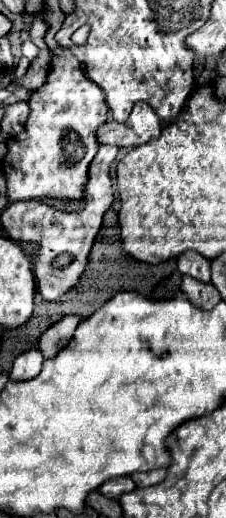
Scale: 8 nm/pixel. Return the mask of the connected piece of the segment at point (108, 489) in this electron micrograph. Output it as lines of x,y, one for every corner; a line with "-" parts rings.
127,476
127,478
109,478
107,482
103,482
103,486
99,486
99,492
107,498
119,498
125,492
135,490
135,482

